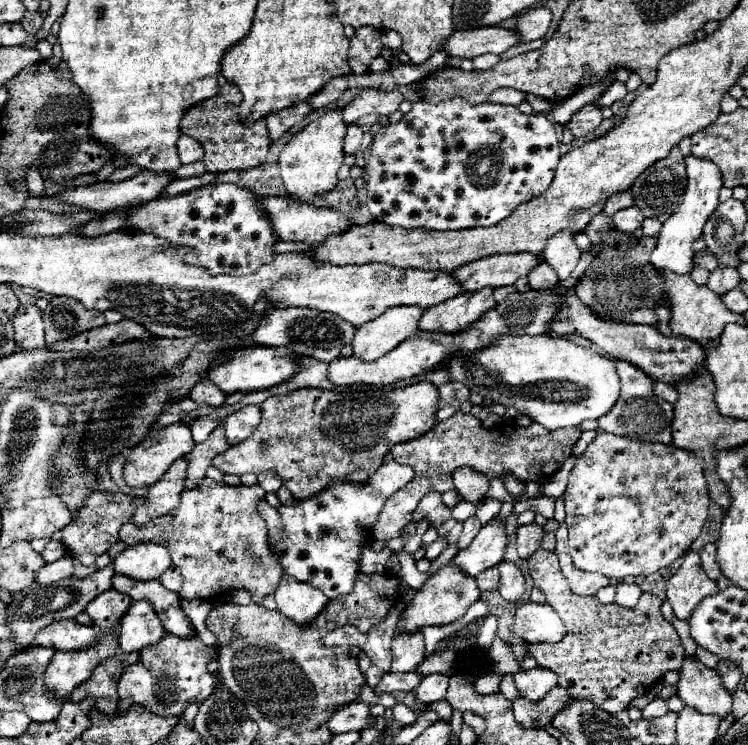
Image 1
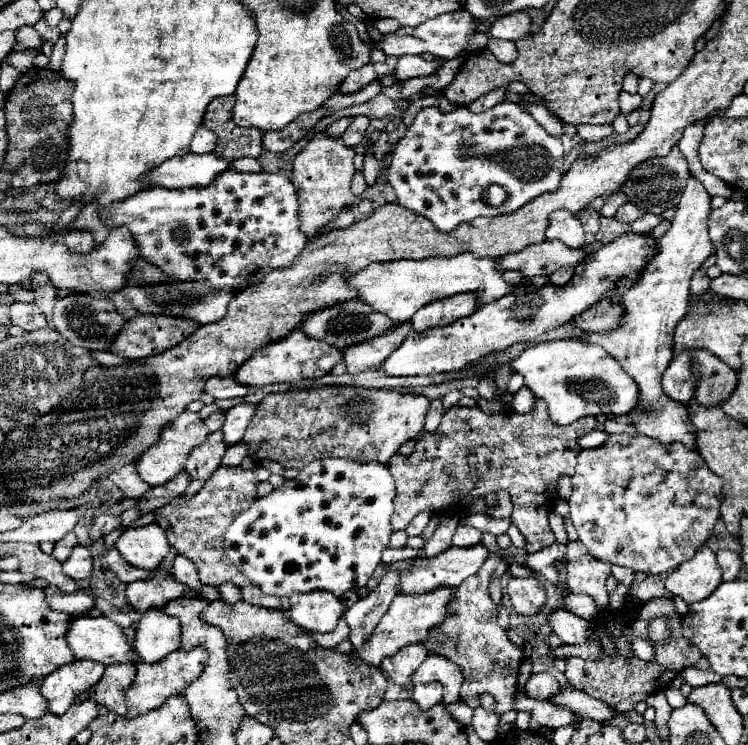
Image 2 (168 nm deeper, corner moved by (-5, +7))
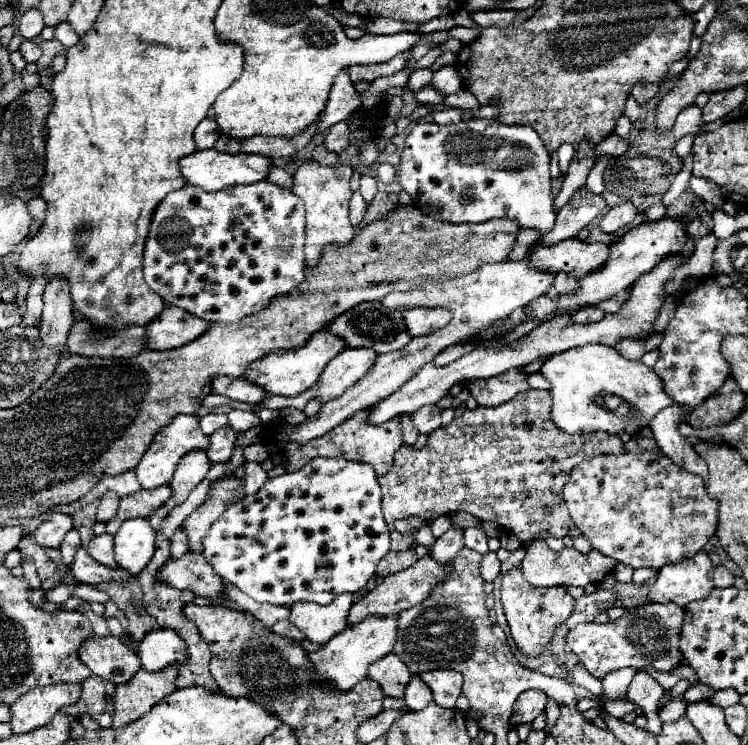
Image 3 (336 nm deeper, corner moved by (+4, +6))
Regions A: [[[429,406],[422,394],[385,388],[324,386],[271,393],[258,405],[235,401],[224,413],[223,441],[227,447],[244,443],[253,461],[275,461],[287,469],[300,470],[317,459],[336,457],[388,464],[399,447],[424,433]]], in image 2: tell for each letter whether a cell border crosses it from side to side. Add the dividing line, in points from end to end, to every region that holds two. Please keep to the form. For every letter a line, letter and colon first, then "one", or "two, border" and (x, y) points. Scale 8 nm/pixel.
A: two, border (256, 405), (255, 412), (241, 438), (242, 442)

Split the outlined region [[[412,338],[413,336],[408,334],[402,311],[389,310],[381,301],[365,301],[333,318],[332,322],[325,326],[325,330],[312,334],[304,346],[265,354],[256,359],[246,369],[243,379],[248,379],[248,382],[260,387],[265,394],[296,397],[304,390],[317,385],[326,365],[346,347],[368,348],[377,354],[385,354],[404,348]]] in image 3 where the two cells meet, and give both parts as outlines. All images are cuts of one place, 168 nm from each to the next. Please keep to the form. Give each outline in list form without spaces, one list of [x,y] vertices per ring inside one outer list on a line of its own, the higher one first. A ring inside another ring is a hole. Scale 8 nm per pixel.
[[[365,301],[333,318],[325,326],[325,332],[335,334],[344,341],[347,348],[368,348],[377,354],[400,350],[410,342],[413,336],[408,334],[402,311],[389,310],[381,301]]]
[[[325,330],[315,332],[308,338],[304,346],[265,354],[262,358],[256,359],[246,369],[243,379],[248,379],[248,382],[260,387],[265,394],[296,397],[302,394],[304,390],[317,385],[326,365],[346,347],[344,341],[341,341],[335,334],[329,334]]]

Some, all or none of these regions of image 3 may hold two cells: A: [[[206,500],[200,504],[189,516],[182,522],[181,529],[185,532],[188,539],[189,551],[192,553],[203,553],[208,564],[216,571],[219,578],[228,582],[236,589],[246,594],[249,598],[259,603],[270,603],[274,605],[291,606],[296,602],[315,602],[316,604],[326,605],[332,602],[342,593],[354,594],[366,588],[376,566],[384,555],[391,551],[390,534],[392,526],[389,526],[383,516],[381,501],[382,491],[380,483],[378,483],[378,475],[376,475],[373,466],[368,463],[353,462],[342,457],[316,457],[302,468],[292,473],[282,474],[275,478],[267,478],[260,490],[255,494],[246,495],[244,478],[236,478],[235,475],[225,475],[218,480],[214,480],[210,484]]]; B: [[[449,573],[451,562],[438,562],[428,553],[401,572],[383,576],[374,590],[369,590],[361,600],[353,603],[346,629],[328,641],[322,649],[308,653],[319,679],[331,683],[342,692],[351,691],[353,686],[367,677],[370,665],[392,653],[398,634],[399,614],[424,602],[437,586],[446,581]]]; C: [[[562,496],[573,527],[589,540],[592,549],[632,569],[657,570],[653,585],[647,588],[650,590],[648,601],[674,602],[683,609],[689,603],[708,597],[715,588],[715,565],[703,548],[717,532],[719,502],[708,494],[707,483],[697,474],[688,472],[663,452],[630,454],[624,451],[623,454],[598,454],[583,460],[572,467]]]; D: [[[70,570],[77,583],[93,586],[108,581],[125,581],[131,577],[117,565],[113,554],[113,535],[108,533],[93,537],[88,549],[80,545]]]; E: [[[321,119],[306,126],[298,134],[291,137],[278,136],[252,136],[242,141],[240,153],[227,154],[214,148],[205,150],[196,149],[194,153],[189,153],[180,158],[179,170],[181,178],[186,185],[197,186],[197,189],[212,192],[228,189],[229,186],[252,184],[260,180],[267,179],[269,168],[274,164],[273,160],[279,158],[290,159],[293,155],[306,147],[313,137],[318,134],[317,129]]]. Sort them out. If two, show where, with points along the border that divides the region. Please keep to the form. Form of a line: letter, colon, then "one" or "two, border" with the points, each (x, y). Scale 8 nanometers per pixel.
A: two, border (247, 495), (232, 503), (211, 524), (207, 533), (202, 538), (203, 552)
B: two, border (398, 614), (367, 615), (349, 625)
C: two, border (702, 549), (690, 557), (668, 563), (657, 571)
D: two, border (87, 549), (89, 555), (101, 564), (108, 568), (118, 567)
E: two, border (240, 153), (257, 153), (265, 155), (272, 160)

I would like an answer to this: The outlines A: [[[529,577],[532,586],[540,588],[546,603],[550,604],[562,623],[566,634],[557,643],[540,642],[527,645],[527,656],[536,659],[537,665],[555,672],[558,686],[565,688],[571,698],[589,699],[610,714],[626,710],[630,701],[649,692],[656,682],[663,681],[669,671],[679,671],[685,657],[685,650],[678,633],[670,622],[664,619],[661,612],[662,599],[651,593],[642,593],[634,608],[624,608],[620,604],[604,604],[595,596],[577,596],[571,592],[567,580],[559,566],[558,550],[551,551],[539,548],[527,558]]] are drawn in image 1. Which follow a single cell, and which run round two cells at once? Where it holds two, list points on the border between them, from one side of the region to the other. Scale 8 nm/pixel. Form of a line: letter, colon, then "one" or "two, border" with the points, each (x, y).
A: one

